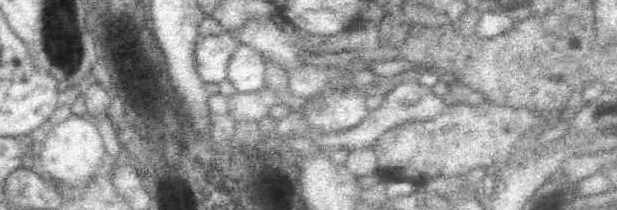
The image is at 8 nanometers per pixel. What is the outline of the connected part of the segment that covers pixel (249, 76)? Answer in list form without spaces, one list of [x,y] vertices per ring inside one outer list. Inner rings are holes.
[[[241,44],[241,52],[233,54],[233,60],[227,68],[227,80],[235,86],[237,92],[255,92],[265,84],[265,62],[263,54],[251,46]]]

